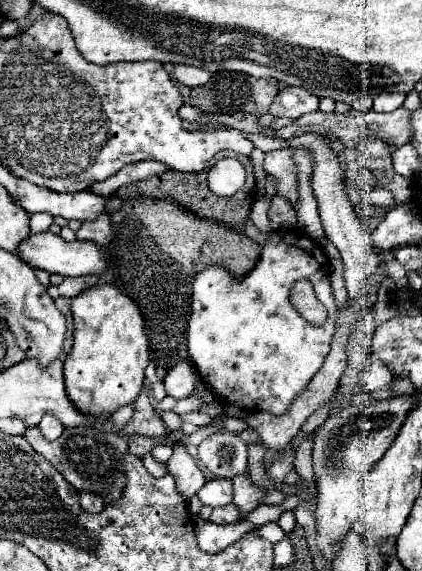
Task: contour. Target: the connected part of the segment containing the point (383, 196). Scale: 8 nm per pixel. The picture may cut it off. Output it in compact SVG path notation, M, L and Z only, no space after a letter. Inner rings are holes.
M374 187L370 193L366 193L362 197L362 203L374 203L374 205L382 205L382 207L388 207L388 209L396 205L392 193L386 191L386 189L382 189L382 187Z

